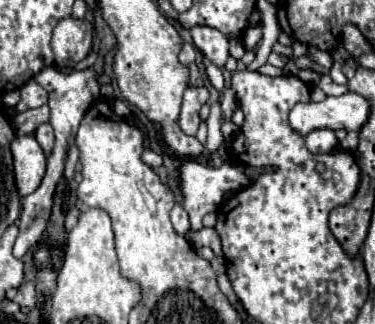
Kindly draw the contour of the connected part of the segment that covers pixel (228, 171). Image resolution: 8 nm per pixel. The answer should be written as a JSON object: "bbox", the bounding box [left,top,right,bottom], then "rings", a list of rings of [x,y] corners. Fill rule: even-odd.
{"bbox":[181,162,249,232],"rings":[[[185,162],[181,166],[181,192],[185,198],[185,210],[189,212],[189,220],[191,220],[191,230],[197,232],[203,228],[201,220],[207,212],[213,212],[221,206],[221,200],[225,196],[225,192],[239,192],[243,188],[249,186],[249,178],[245,174],[245,168],[237,162],[225,162],[219,168],[211,168],[203,162]]]}

